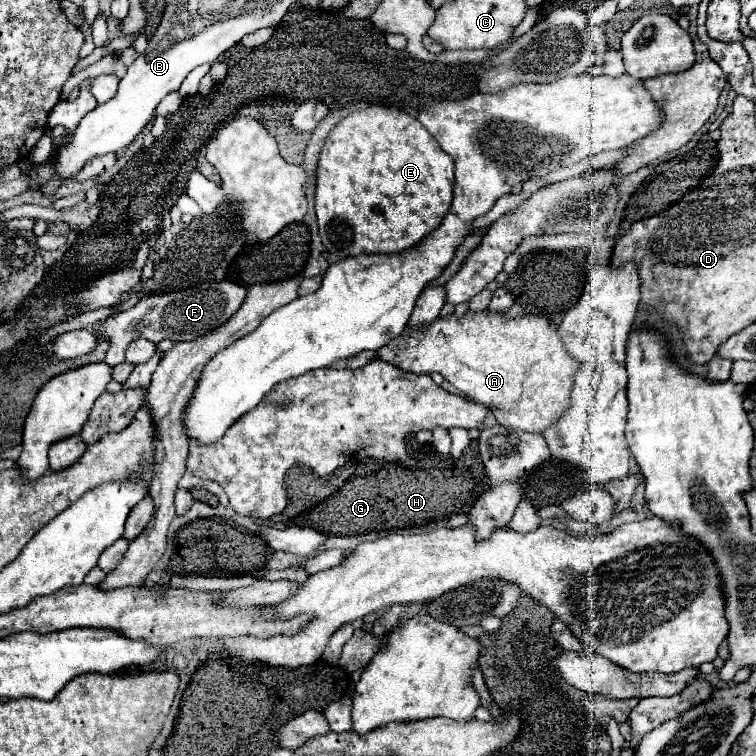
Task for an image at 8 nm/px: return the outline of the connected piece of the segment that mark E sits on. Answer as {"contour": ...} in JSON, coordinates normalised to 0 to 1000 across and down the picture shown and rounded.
{"contour":[[[487,140],[484,146],[466,148],[437,172],[437,177],[434,177],[429,193],[426,193],[423,209],[421,209],[415,275],[418,275],[418,286],[421,286],[426,323],[439,336],[444,336],[447,341],[476,339],[476,336],[526,336],[526,333],[553,323],[561,312],[566,312],[585,294],[585,288],[590,286],[590,280],[598,270],[598,241],[601,241],[601,214],[598,214],[598,209],[579,193],[574,180],[548,153],[542,153],[542,151],[537,151],[526,143],[519,143],[519,140]]]}

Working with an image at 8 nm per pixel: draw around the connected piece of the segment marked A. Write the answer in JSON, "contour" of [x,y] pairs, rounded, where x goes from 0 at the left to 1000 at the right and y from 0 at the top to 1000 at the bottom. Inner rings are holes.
{"contour":[[[646,407],[635,413],[616,413],[608,421],[603,415],[579,418],[574,426],[558,434],[537,431],[524,450],[497,463],[497,474],[548,495],[579,492],[606,519],[635,534],[651,537],[659,561],[693,571],[720,571],[728,561],[735,561],[741,556],[741,550],[754,540],[759,495],[767,487],[767,479],[749,466],[735,431],[722,418],[693,415],[669,421],[667,413],[651,413]]]}

